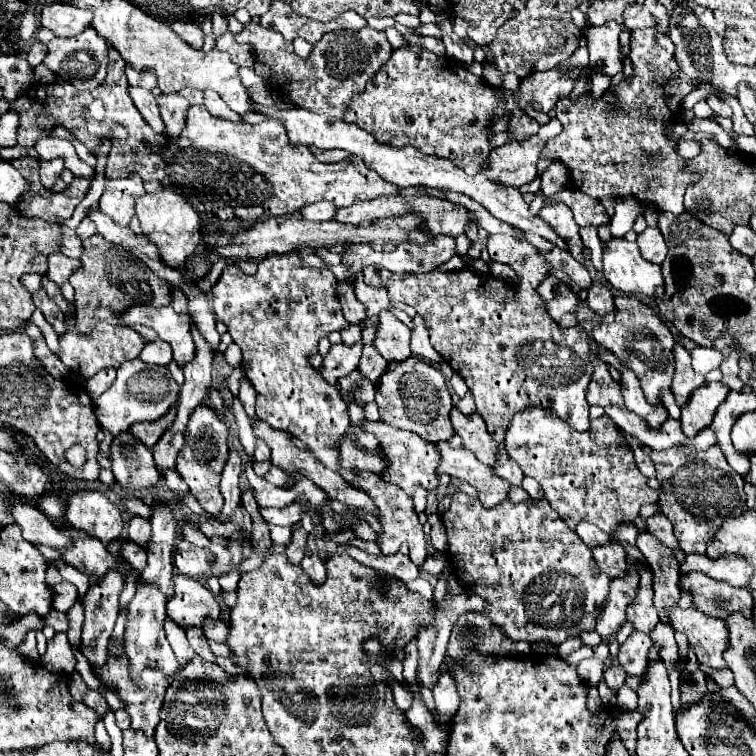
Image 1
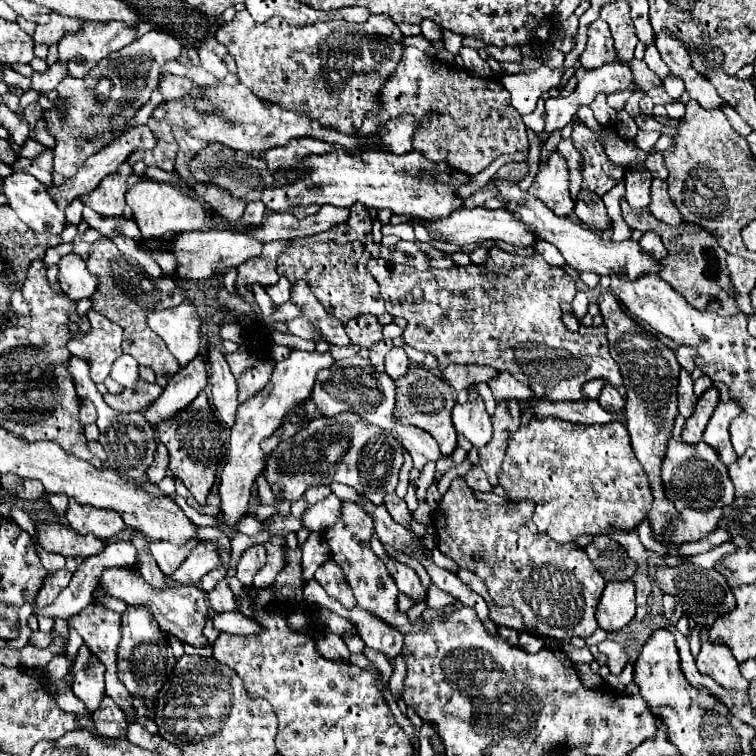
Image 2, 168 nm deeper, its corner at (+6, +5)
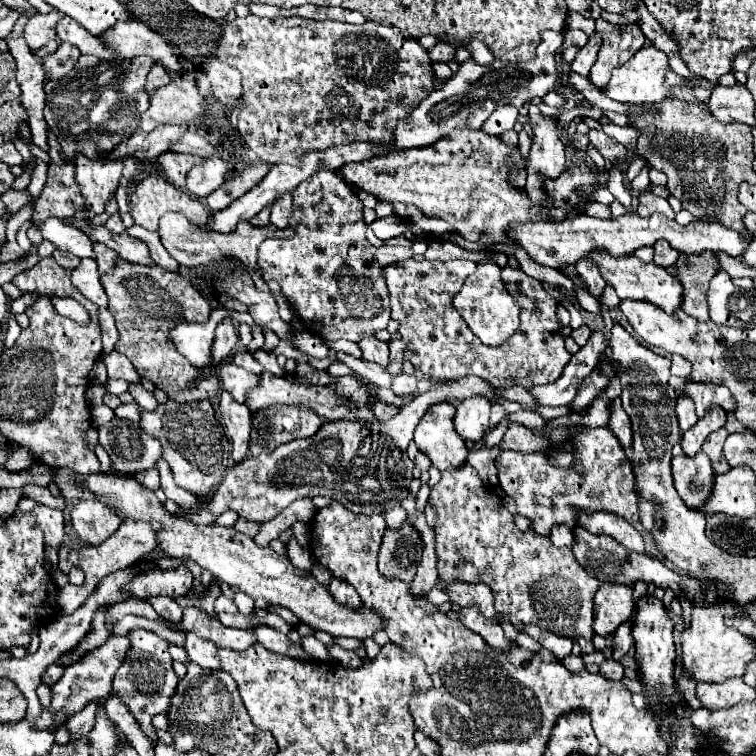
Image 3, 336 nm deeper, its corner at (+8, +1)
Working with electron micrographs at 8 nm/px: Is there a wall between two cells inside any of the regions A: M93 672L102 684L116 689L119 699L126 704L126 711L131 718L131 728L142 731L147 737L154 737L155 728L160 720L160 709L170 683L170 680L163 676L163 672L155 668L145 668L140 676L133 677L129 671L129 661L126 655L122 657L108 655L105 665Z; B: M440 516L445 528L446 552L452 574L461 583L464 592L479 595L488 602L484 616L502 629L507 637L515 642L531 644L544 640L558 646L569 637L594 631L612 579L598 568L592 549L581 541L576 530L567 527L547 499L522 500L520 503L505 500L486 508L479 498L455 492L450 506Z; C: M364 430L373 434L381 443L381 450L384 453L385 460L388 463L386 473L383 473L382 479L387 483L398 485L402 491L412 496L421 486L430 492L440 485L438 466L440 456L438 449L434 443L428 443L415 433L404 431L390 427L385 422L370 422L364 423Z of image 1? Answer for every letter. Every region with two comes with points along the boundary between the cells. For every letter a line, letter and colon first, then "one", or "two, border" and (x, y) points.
A: one
B: one
C: one

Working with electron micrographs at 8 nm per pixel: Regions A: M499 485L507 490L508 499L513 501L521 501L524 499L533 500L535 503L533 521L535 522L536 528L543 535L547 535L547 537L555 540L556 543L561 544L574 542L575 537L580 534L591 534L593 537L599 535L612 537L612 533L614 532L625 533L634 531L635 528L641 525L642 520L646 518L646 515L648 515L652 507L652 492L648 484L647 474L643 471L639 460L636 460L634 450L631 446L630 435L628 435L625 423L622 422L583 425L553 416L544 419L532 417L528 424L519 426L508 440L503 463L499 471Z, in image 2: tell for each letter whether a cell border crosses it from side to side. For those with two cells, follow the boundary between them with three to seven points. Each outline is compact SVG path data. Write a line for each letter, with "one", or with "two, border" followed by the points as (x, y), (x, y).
A: one

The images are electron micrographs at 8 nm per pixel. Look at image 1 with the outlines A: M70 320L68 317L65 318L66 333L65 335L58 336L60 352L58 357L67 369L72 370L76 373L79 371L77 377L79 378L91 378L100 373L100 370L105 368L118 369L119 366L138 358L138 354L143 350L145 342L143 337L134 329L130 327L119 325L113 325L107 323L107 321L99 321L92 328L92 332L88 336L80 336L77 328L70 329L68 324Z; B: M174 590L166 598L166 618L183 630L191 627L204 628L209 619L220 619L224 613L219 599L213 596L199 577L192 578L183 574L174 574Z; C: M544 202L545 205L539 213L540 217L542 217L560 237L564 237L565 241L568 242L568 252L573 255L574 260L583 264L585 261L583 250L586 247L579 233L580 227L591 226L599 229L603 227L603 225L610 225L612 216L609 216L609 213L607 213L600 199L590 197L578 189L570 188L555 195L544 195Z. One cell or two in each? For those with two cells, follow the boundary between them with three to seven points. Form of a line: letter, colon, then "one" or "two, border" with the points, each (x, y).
A: one
B: one
C: two, border (545, 204), (549, 201), (562, 201), (580, 226)

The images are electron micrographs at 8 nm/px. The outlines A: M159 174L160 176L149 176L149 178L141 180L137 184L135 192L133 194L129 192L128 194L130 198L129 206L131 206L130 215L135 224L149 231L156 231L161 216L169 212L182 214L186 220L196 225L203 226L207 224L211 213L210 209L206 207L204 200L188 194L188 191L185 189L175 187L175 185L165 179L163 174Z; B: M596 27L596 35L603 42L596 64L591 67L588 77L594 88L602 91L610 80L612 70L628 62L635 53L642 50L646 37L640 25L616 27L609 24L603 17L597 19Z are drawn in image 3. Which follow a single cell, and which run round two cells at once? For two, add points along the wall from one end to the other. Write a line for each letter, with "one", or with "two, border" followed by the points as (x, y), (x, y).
A: one
B: one

